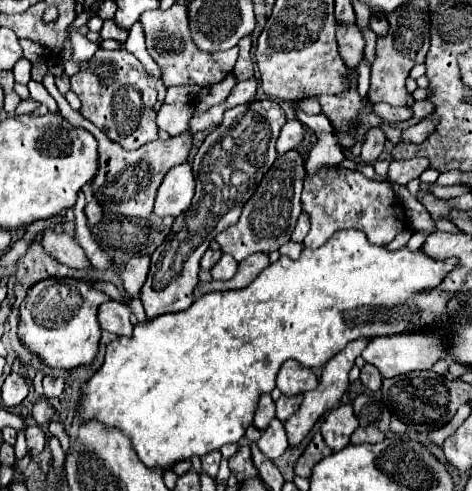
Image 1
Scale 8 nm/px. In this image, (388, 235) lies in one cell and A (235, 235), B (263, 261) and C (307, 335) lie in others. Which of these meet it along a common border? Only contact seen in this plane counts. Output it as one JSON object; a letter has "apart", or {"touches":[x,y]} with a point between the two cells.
{"A":{"touches":[301,193]},"B":"apart","C":{"touches":[347,229]}}

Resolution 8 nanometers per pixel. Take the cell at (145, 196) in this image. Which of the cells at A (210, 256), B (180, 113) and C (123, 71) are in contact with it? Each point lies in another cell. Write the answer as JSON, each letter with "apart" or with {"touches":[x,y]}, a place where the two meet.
{"A":"apart","B":{"touches":[179,134]},"C":{"touches":[109,136]}}

